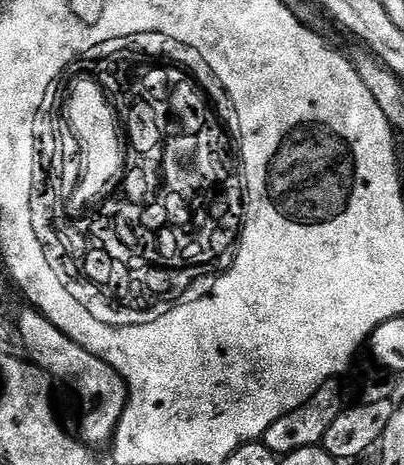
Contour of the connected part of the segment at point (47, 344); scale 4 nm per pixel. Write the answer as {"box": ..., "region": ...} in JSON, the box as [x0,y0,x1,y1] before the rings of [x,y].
{"box":[16,307,128,447],"region":[[[26,307],[18,321],[16,317],[16,332],[25,356],[74,396],[74,401],[82,412],[76,430],[77,436],[91,447],[99,447],[105,441],[107,444],[117,431],[118,421],[126,406],[128,390],[125,379],[105,357],[93,354],[92,351],[84,351],[80,343],[68,339],[68,335],[57,329],[50,318],[33,307]]]}

